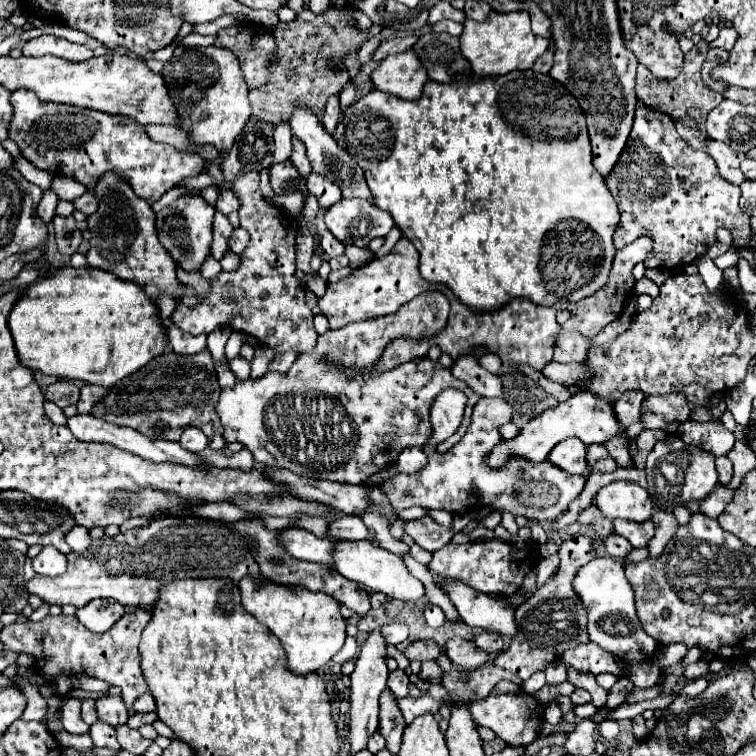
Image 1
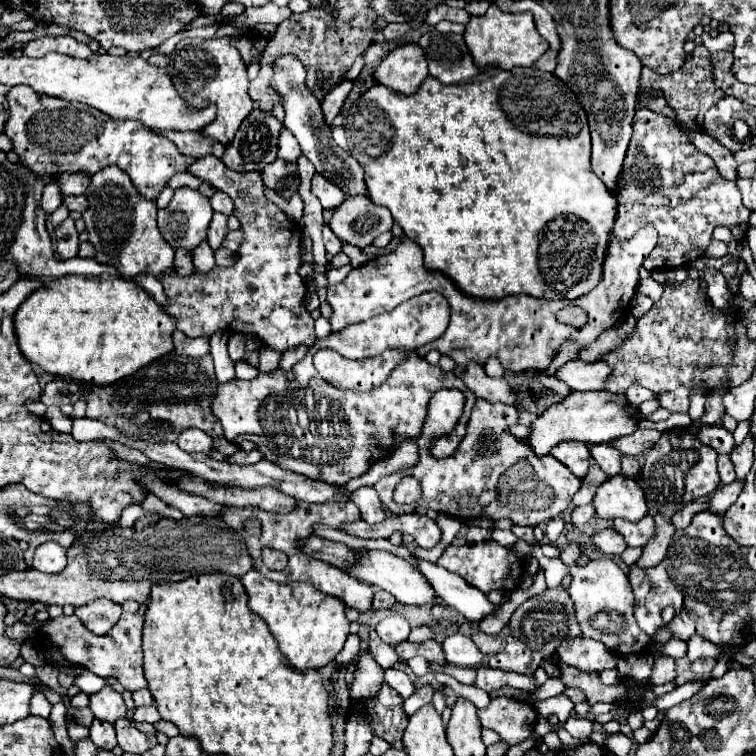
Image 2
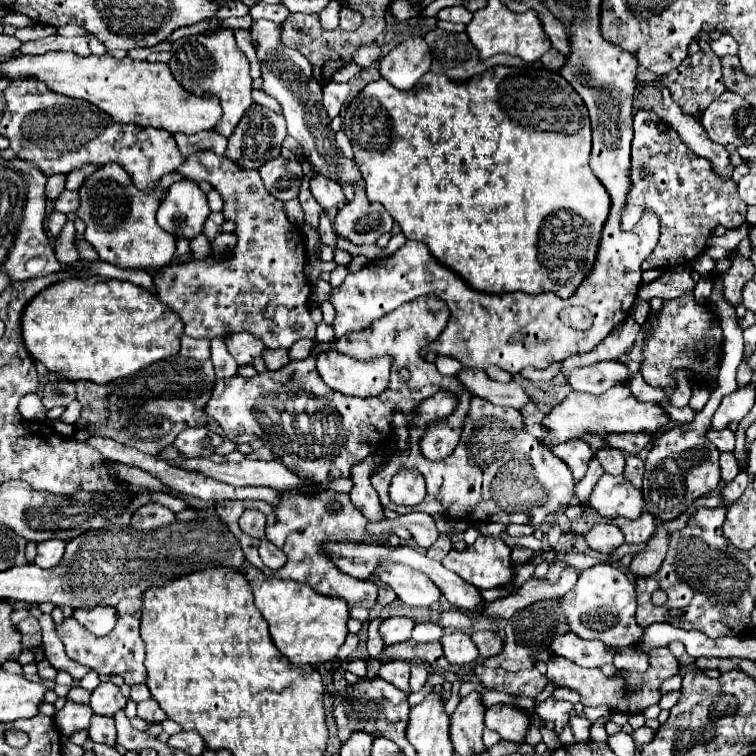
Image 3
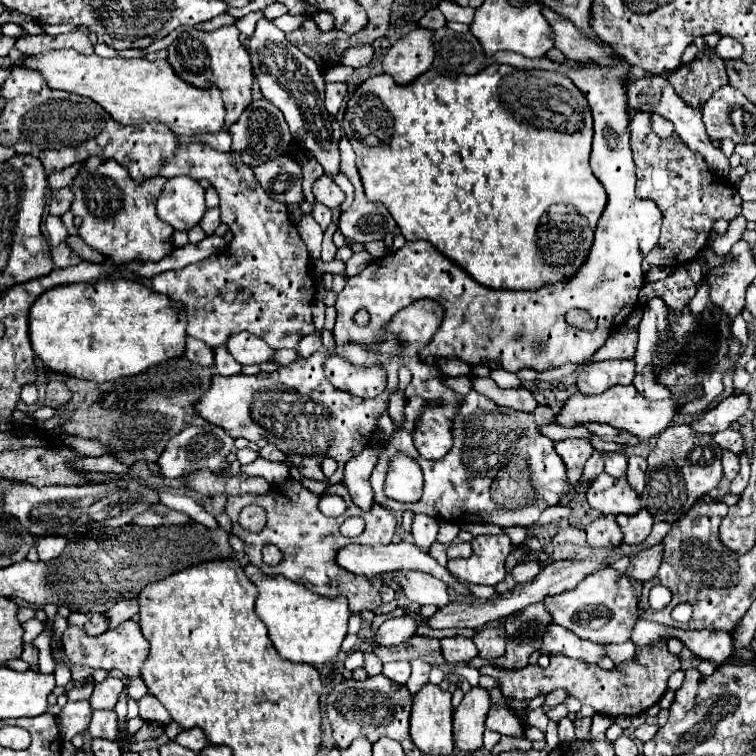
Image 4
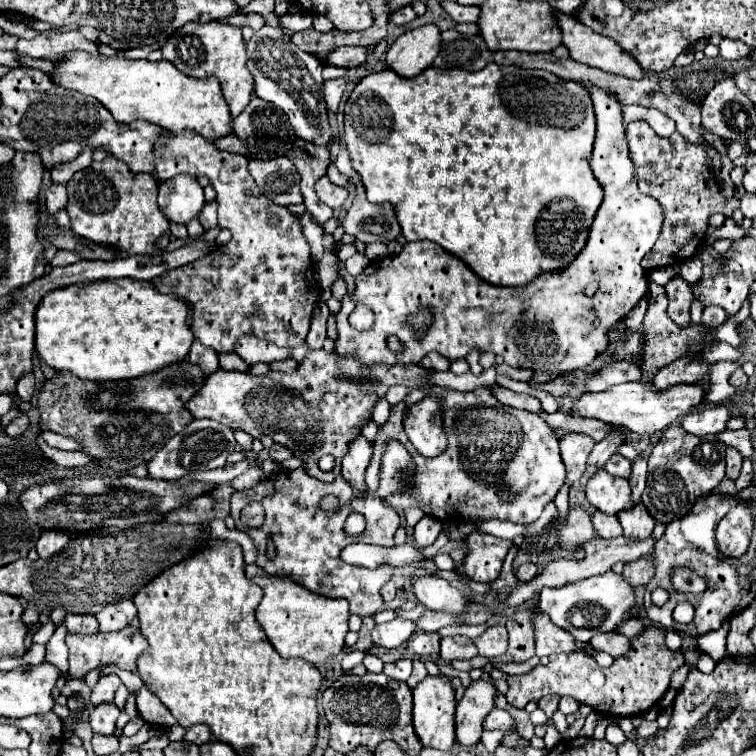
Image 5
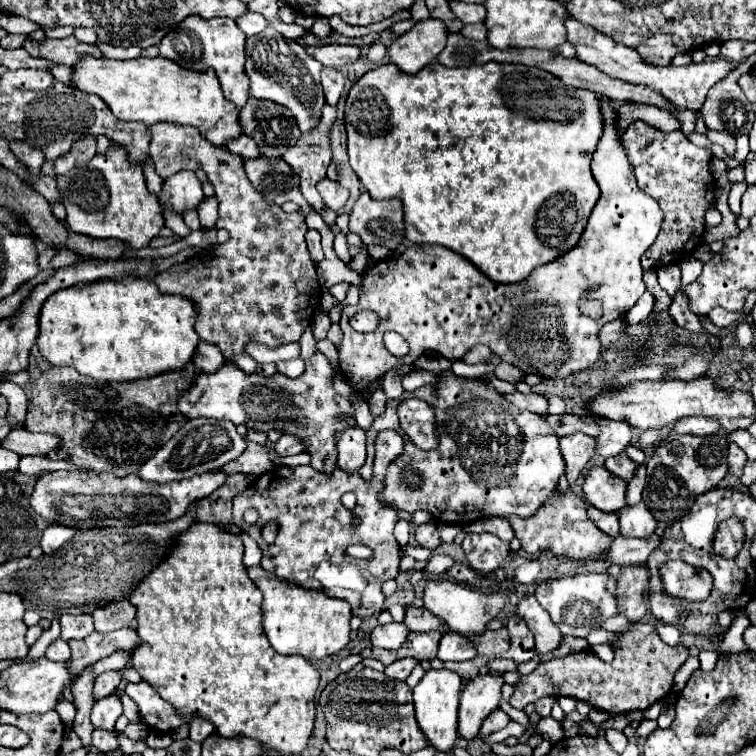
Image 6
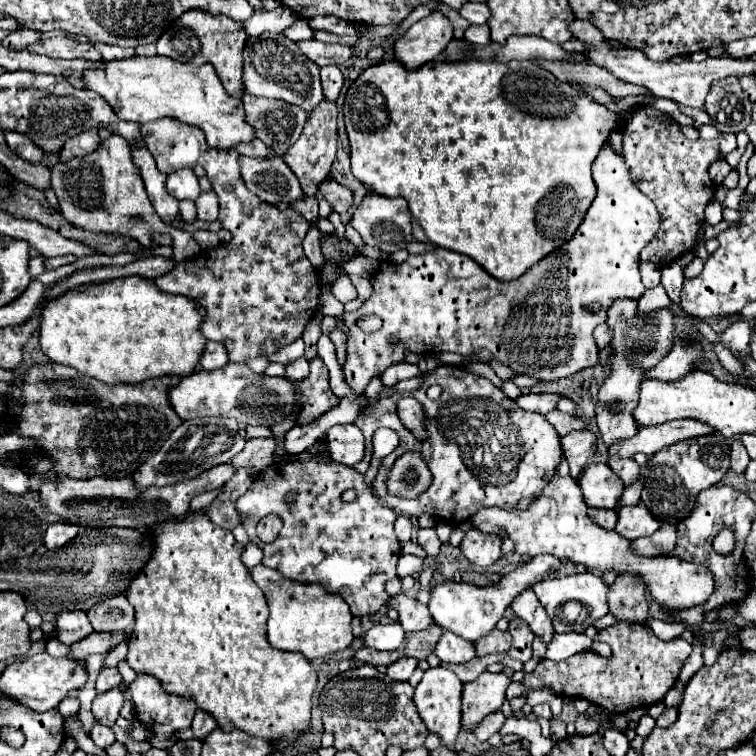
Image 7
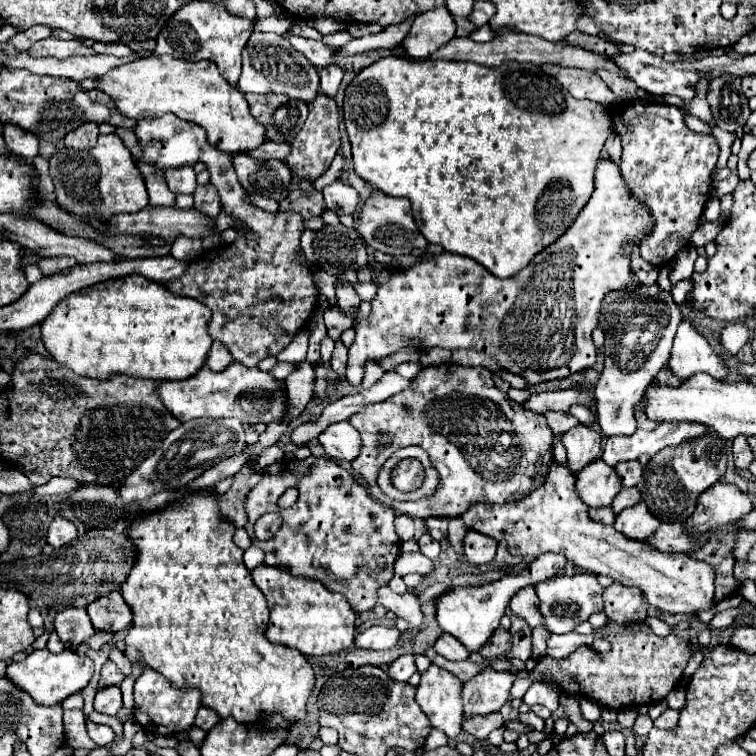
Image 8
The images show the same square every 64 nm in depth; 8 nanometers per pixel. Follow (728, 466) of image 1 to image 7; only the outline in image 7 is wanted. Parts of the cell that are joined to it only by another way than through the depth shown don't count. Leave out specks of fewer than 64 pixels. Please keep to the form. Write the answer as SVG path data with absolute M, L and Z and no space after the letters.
M734 440L732 446L730 446L730 468L738 474L744 472L744 468L748 466L750 458L748 458L748 452L746 448L740 444L740 440Z

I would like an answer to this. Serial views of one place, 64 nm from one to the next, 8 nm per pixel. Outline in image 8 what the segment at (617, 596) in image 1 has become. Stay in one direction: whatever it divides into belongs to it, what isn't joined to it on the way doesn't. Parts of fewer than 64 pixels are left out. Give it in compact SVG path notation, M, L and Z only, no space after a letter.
M582 572L574 576L556 576L540 582L540 610L544 614L544 626L554 634L564 634L576 628L576 624L586 622L594 612L604 610L602 592L604 588L598 584L596 574Z

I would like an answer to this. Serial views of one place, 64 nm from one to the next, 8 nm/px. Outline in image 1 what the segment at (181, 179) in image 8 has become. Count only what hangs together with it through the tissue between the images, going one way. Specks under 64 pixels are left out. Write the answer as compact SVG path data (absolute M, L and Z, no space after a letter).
M182 196L156 214L156 232L160 244L170 252L178 268L186 272L200 272L204 260L210 256L214 212L216 210L202 196Z

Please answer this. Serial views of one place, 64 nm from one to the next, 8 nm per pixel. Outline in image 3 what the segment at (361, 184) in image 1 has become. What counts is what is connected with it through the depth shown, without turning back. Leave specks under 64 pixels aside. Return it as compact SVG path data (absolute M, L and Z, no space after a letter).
M258 20L250 28L252 44L258 52L258 60L262 64L262 80L264 90L272 98L276 98L284 110L288 134L296 138L302 144L304 156L312 162L314 170L338 184L350 184L358 186L362 180L362 174L354 160L346 158L342 150L336 146L334 132L330 128L330 120L322 106L322 88L316 86L312 80L312 64L300 56L300 52L292 48L280 48L280 26L268 20Z

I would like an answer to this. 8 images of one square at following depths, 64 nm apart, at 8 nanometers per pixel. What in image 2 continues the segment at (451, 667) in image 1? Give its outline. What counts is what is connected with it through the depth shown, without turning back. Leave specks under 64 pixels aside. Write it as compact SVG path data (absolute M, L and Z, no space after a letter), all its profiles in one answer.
M488 666L476 668L476 680L474 680L474 686L486 690L488 694L494 692L496 688L502 688L502 686L520 688L520 690L526 690L526 692L534 692L534 690L536 690L534 676L520 676L520 674L516 674L516 672L494 670L494 668L488 668Z

